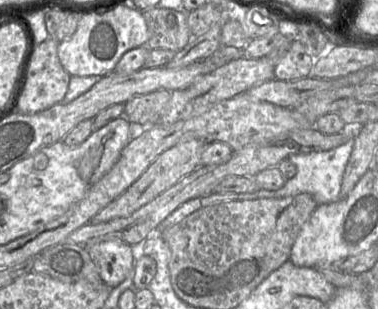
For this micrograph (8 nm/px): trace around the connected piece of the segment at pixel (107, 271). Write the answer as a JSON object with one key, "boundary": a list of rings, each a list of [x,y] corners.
{"boundary":[[[119,239],[83,247],[97,265],[102,281],[110,288],[118,286],[134,268],[131,245]]]}

